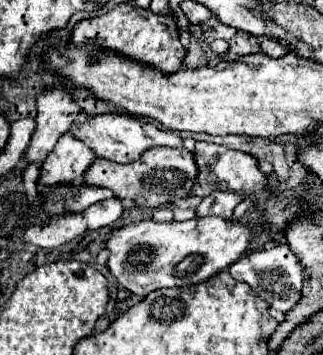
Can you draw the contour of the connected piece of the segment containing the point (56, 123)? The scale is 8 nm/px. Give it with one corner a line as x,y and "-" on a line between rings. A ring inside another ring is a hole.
50,89
46,93
40,93
36,131
26,149
26,161
42,167
48,151
52,151
58,137
70,129
78,113
78,105
62,89

